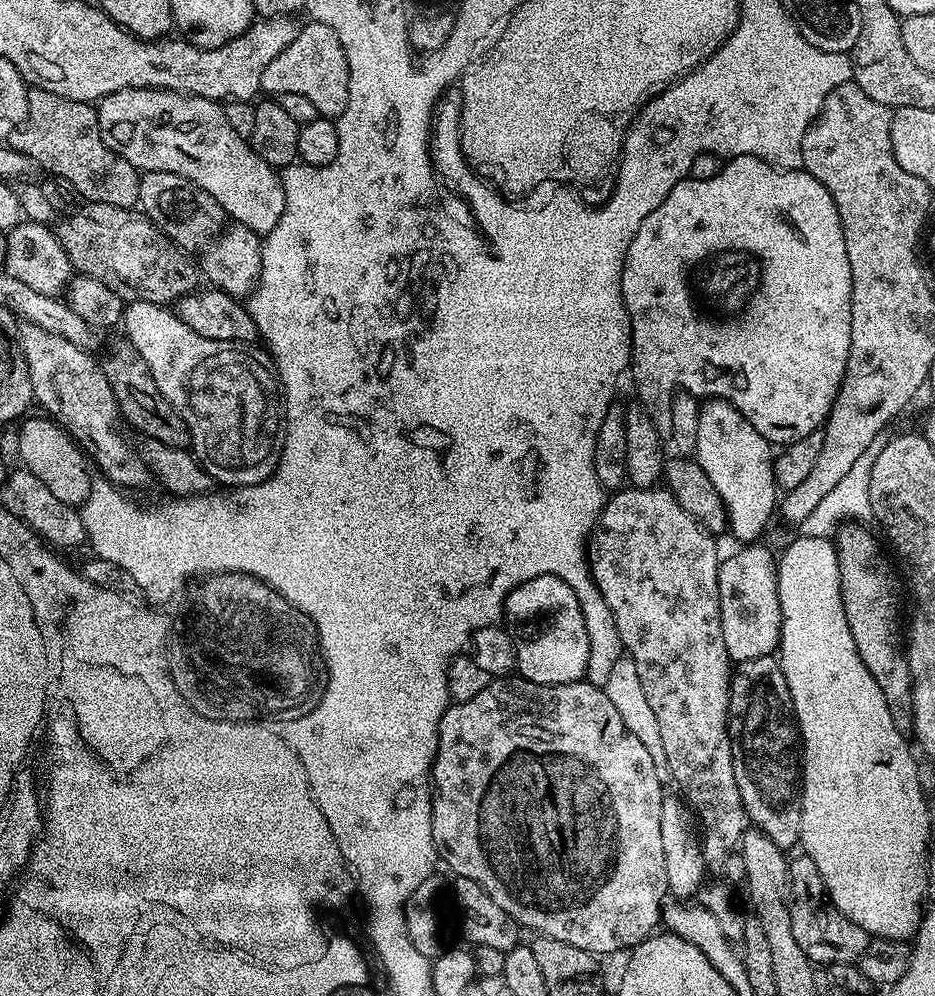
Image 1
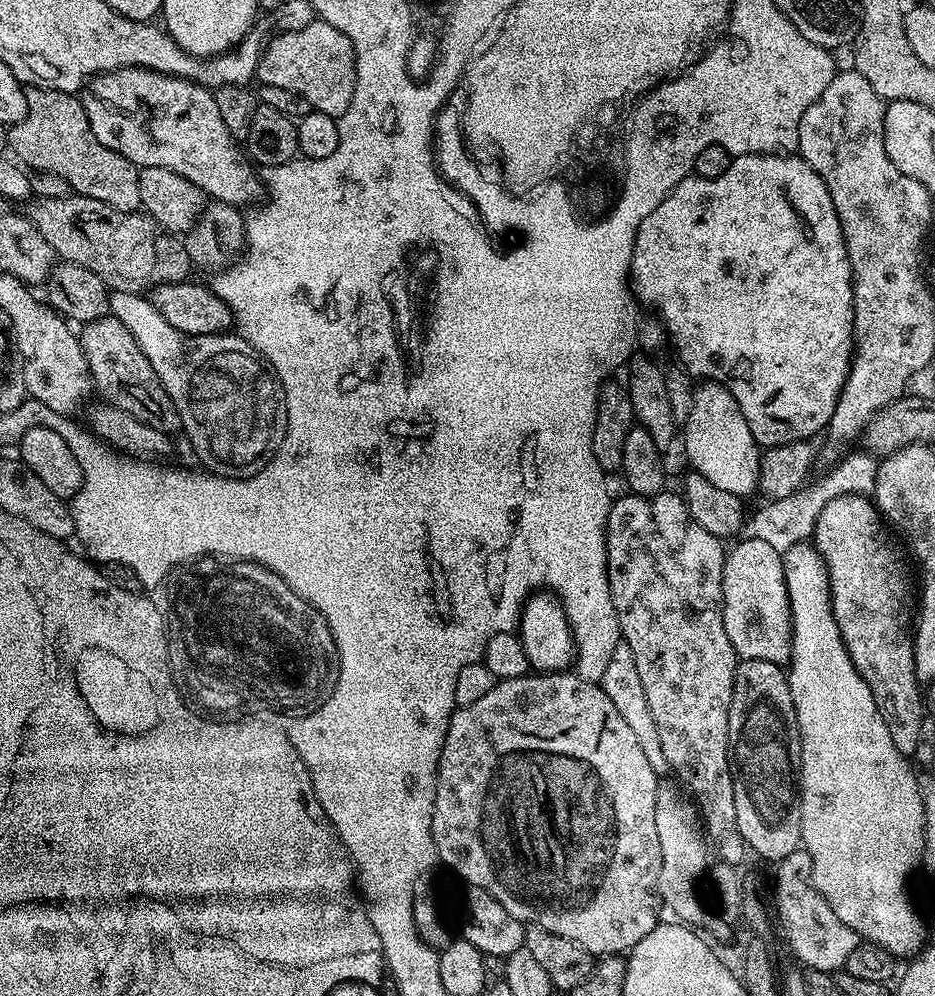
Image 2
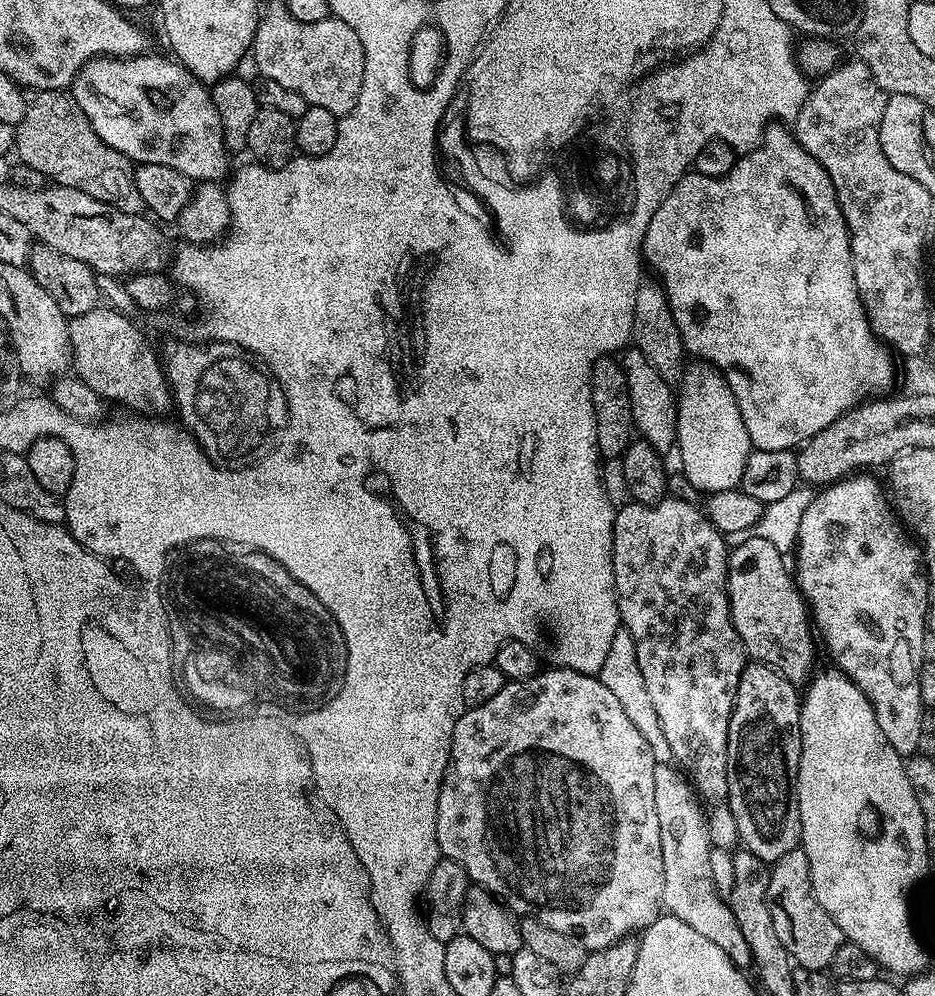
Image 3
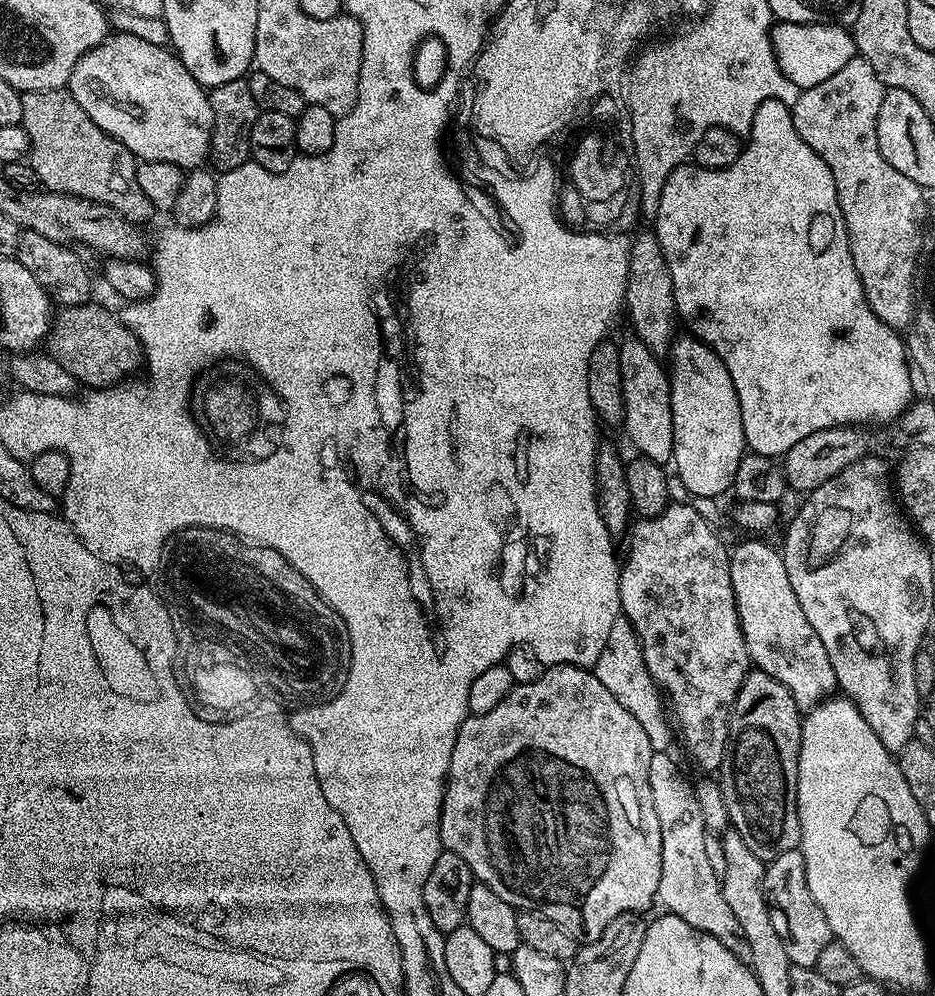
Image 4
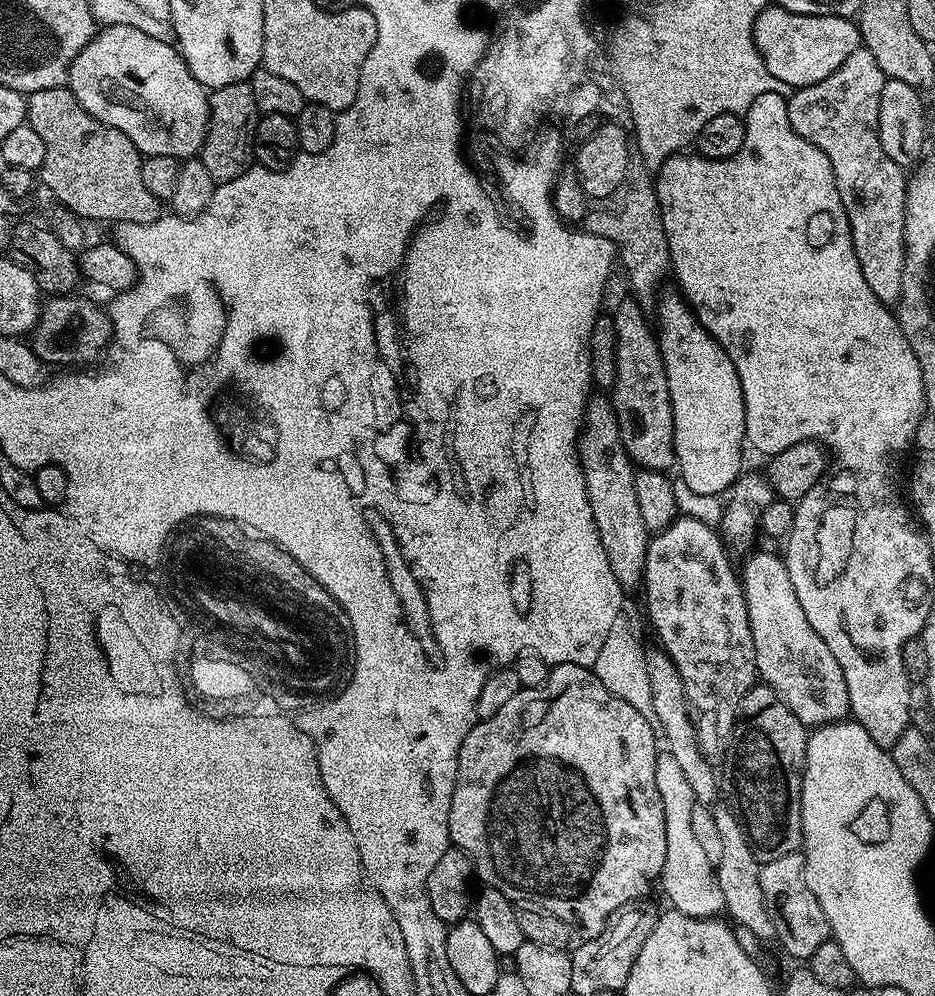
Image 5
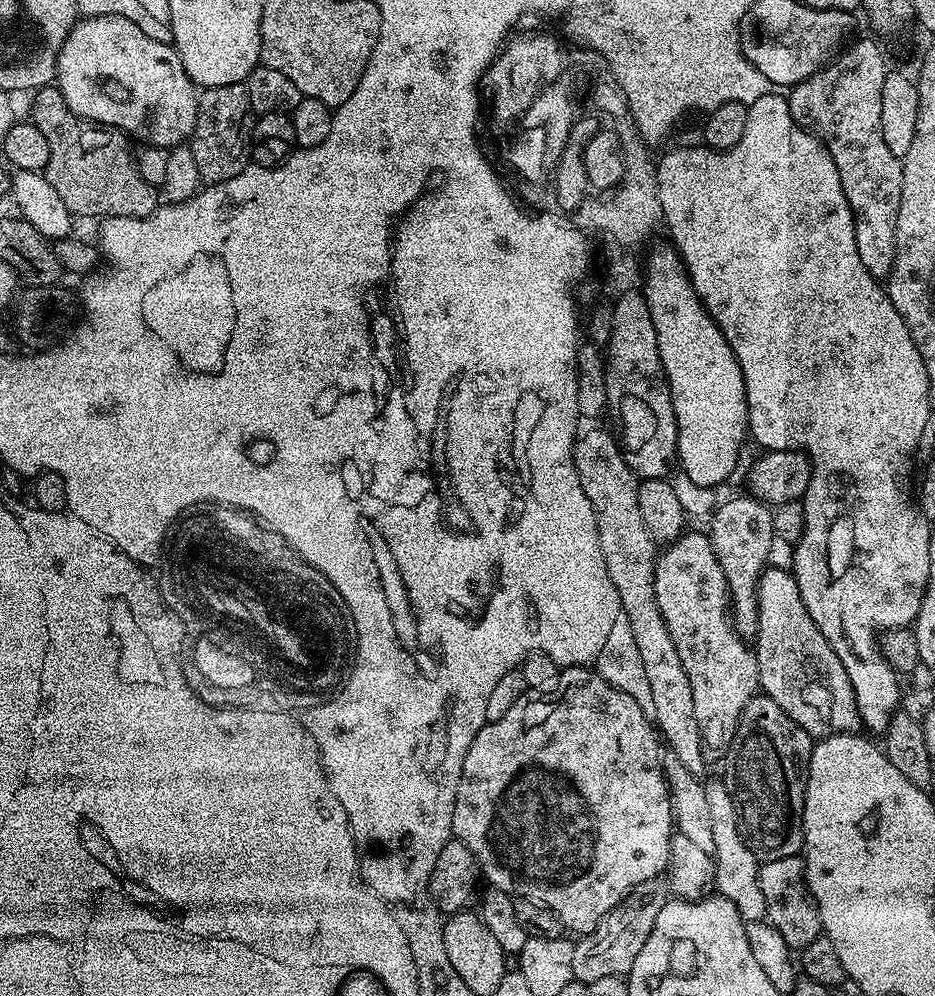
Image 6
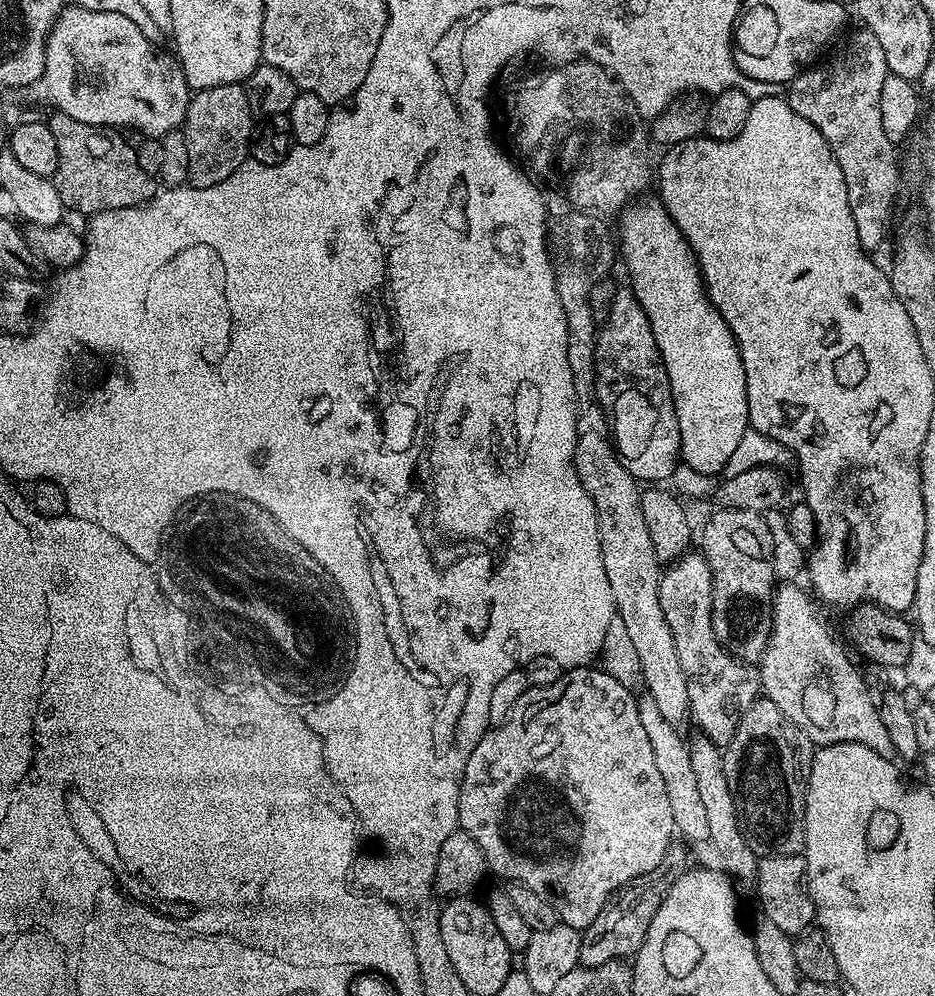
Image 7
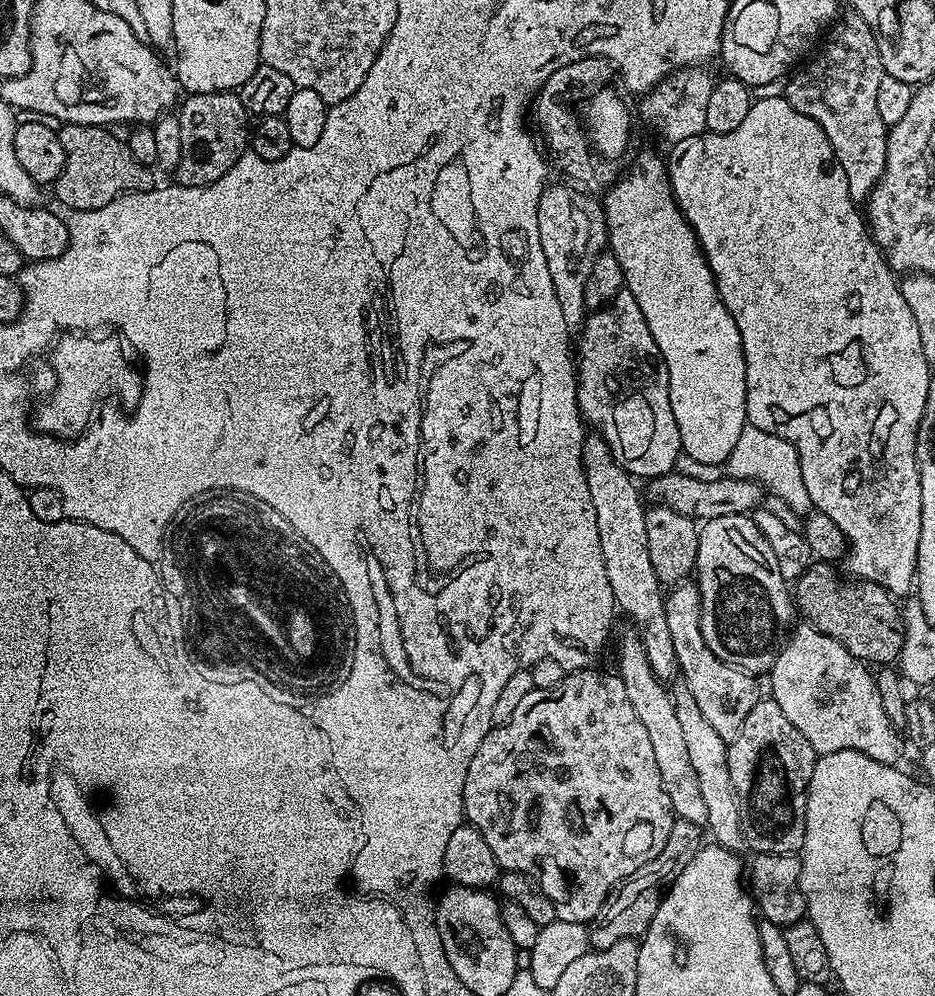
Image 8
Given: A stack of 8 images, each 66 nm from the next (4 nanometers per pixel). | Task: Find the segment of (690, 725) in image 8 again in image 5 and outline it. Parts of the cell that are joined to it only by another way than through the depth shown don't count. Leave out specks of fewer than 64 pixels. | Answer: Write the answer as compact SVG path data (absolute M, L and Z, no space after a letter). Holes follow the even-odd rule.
M717 807L712 813L714 822L718 826L718 835L722 838L722 858L718 858L715 872L719 886L722 888L722 896L725 898L723 911L736 919L735 923L750 930L751 935L756 935L761 942L776 940L774 922L770 914L764 909L762 898L762 886L760 885L760 865L754 850L748 845L748 839L740 820L736 817L731 807Z

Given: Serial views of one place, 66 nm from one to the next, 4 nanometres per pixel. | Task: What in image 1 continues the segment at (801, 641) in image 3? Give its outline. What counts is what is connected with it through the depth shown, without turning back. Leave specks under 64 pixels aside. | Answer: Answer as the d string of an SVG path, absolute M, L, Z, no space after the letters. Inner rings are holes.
M748 542L737 550L733 556L725 555L720 561L720 569L718 570L718 602L720 603L720 617L722 618L722 638L726 642L726 650L728 651L728 659L733 662L741 660L749 660L750 658L762 658L763 656L771 656L780 647L780 627L784 619L782 618L782 610L778 602L778 586L776 585L776 566L777 561L774 556L771 556L766 549L763 548L763 543Z

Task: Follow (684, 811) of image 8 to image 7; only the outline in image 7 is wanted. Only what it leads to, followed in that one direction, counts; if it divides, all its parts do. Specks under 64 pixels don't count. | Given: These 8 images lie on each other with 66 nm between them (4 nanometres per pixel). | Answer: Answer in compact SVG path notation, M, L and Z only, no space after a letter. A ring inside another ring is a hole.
M649 698L641 699L639 706L642 727L646 729L646 735L654 753L654 762L658 765L659 772L662 773L662 783L666 786L666 798L670 798L670 814L674 814L676 832L684 835L685 841L707 841L710 829L706 809L698 791L698 782L694 779L688 744L680 737L681 729L668 722Z

